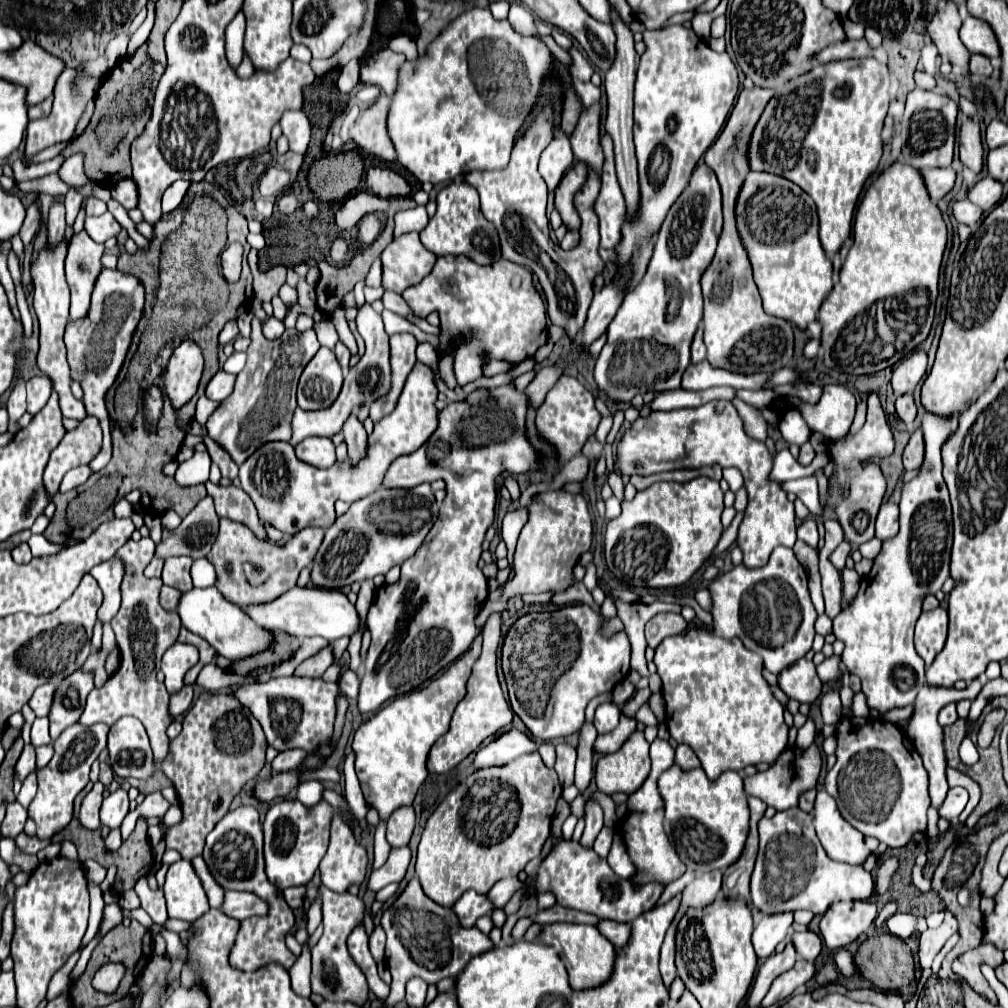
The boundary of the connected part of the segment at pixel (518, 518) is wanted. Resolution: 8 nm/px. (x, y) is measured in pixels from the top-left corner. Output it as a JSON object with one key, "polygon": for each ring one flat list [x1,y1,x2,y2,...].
{"polygon":[[516,509,516,511,512,511,512,513,506,513,506,517,504,517,504,521,502,521,500,533,502,533,502,539,504,539,506,547,508,547,508,562,511,567,507,581,510,581,512,577,514,577,514,547,516,547,518,535,520,535,522,527,526,525,526,521,528,521,528,509]]}

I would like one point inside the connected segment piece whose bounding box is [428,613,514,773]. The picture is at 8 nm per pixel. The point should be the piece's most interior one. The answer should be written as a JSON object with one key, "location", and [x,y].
{"location":[483,711]}

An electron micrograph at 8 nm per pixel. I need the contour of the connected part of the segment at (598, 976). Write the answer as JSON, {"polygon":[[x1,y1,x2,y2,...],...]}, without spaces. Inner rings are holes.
{"polygon":[[550,923,542,925,542,931,538,933,538,943,554,947,568,971,568,983,572,989,590,989,596,985,602,985,610,973,612,973,612,961,614,961,614,945,604,939,594,925,576,925,576,923]]}

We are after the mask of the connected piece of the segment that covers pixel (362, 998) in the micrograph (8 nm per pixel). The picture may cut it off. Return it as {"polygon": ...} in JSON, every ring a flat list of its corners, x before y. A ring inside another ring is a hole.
{"polygon":[[322,887,322,913,324,933,312,949,312,993,320,995,324,1001,350,1001,358,1007,364,1007,368,1003,370,989,364,973,350,957,346,945,348,935,364,921,364,903,350,893,330,893,330,889]]}

